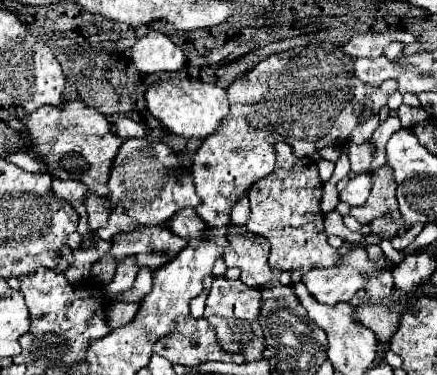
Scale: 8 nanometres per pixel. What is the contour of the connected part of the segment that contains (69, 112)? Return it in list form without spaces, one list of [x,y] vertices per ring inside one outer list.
[[[66,102],[64,108],[44,106],[32,114],[20,118],[28,128],[28,138],[32,140],[32,150],[40,160],[46,162],[54,178],[68,178],[74,172],[82,172],[78,180],[90,188],[90,192],[104,196],[108,194],[108,178],[114,156],[124,144],[116,132],[112,132],[110,122],[94,108],[88,108],[84,102]]]

